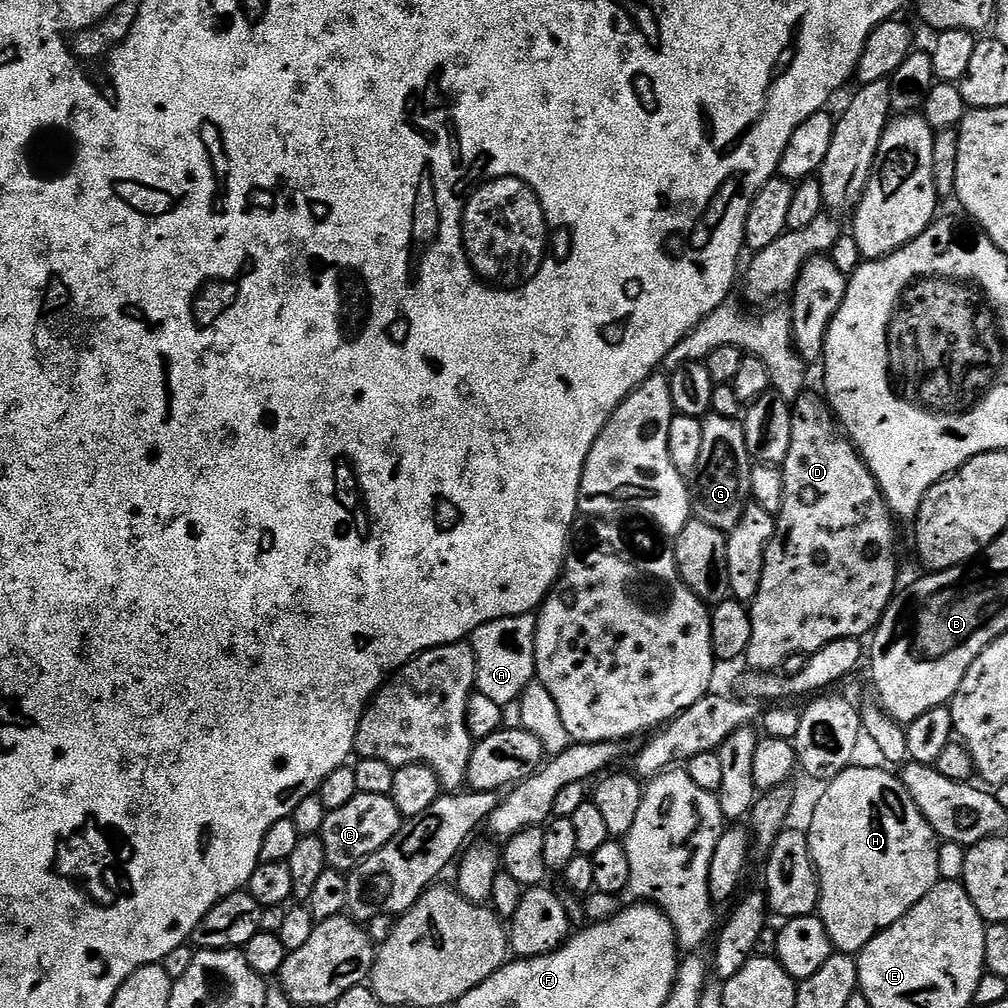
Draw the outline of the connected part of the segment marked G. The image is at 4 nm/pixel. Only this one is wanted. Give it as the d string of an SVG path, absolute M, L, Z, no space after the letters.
M709 414L702 420L702 455L690 484L692 515L725 534L732 532L752 500L753 458L748 453L744 425L737 418Z

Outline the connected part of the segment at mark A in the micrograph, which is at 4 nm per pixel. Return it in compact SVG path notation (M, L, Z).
M527 612L521 616L498 618L478 626L470 637L476 659L475 691L486 694L503 709L515 705L531 680L536 679L536 618Z

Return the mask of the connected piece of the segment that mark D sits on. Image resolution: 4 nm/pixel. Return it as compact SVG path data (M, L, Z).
M806 390L792 404L792 425L790 426L790 454L786 454L782 471L784 473L784 493L782 494L782 510L776 517L776 533L766 546L766 558L762 566L762 586L758 586L758 594L750 601L752 614L752 633L750 646L746 653L747 667L753 672L775 672L783 669L784 660L791 656L804 656L817 652L822 646L834 642L838 638L864 638L879 624L888 609L888 603L898 591L896 585L896 528L892 511L880 493L880 487L872 476L872 471L864 464L864 460L856 451L855 444L848 439L845 431L836 419L836 413L828 405L827 399L819 391Z

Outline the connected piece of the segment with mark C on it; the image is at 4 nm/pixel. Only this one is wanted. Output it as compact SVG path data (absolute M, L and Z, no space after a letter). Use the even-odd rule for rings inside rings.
M357 792L354 798L350 798L350 802L346 802L346 806L328 813L326 822L318 833L326 846L326 862L329 868L337 868L345 874L357 869L364 860L382 850L398 834L405 821L398 806L394 806L391 796Z

